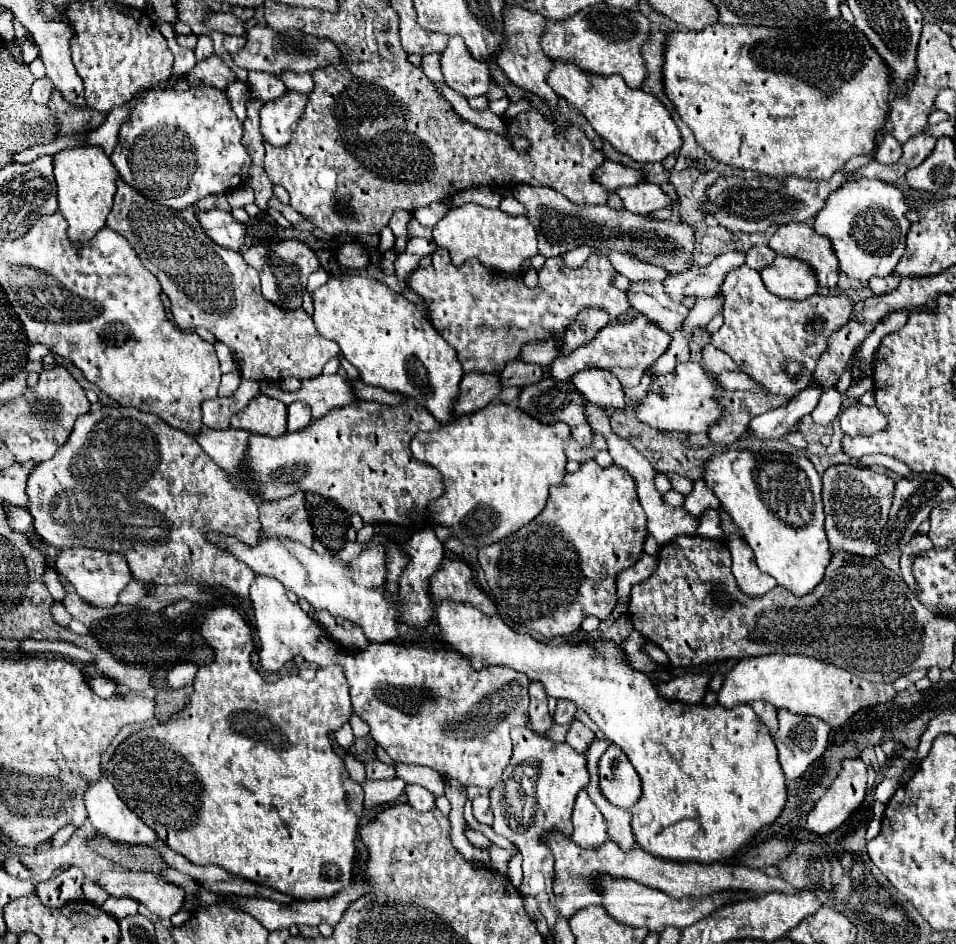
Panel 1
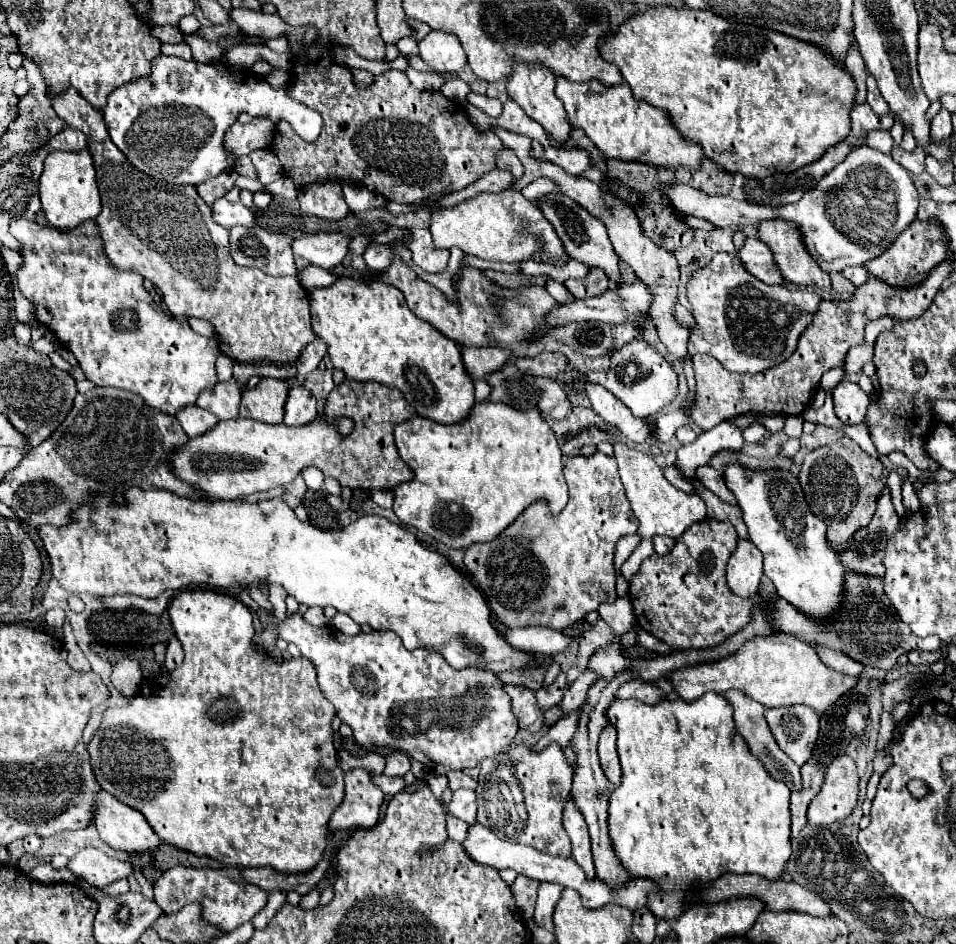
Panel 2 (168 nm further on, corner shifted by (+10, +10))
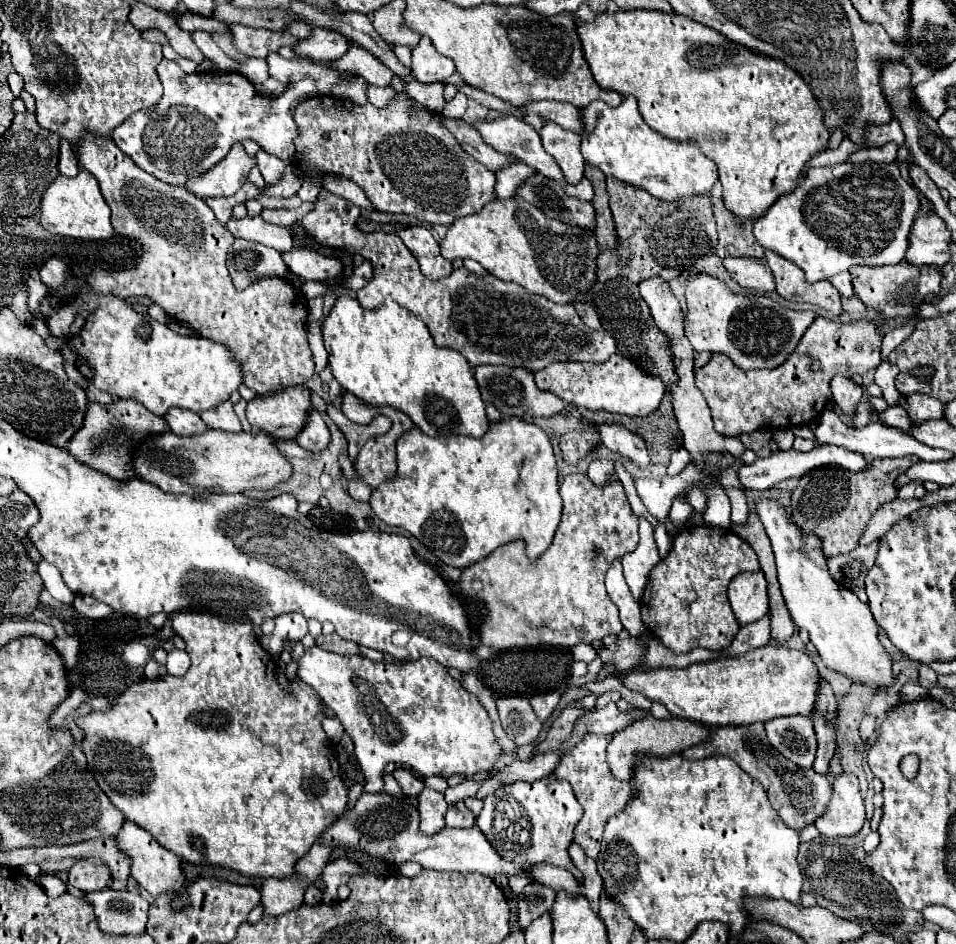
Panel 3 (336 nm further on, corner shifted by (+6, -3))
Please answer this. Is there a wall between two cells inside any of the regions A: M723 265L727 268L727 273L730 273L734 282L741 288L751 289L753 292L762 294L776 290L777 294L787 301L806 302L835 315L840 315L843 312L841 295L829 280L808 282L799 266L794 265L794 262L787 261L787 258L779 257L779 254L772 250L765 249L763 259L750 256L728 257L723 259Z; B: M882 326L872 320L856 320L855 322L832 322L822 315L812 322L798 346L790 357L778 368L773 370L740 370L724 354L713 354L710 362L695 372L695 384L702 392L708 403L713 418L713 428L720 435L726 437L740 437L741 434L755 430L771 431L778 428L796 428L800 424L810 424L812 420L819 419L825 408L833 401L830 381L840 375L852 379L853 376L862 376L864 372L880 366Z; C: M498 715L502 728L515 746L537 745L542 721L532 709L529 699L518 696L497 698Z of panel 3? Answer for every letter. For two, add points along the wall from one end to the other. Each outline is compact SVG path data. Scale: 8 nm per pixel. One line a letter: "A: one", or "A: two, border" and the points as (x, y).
A: two, border (763, 258), (770, 268), (775, 289)
B: one
C: one

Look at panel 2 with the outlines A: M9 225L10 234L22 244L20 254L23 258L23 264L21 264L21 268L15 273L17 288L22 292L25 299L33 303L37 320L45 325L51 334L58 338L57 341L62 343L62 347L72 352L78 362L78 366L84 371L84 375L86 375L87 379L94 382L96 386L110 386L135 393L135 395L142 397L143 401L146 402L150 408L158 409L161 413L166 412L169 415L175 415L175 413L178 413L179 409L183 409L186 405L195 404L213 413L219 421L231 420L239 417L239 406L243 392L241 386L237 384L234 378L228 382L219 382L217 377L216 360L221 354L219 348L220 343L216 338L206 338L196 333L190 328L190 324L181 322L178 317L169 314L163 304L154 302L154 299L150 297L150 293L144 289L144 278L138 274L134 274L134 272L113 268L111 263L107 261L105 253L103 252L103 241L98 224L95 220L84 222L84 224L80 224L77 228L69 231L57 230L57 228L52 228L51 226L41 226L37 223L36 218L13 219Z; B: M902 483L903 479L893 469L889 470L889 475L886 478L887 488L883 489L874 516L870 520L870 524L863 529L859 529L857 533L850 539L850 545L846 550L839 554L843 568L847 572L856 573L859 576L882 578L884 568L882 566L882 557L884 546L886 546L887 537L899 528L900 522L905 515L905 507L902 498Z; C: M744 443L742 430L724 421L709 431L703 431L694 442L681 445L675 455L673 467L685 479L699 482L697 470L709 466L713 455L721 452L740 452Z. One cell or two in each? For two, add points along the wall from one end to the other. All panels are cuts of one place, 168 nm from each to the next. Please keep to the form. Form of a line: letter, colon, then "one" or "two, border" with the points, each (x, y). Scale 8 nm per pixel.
A: two, border (218, 382), (211, 388), (204, 390), (197, 397), (195, 403)
B: two, border (887, 487), (893, 509), (901, 518)
C: one

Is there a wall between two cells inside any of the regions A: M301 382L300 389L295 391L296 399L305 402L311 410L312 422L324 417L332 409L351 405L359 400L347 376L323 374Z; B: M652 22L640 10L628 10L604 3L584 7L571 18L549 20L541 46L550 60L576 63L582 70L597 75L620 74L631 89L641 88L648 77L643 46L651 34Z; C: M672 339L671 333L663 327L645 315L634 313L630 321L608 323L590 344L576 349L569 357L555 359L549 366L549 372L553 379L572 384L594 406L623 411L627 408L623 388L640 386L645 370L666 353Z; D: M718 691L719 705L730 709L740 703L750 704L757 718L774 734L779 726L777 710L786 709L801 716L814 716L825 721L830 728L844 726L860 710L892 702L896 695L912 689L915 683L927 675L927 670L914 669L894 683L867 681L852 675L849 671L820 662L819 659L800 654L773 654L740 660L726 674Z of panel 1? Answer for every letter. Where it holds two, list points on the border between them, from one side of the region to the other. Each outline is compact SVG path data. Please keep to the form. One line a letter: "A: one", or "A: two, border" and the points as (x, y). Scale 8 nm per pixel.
A: one
B: one
C: two, border (569, 381), (569, 378), (574, 373), (585, 368), (596, 367), (608, 370), (623, 387)
D: two, border (749, 703), (754, 700), (764, 700), (777, 709)

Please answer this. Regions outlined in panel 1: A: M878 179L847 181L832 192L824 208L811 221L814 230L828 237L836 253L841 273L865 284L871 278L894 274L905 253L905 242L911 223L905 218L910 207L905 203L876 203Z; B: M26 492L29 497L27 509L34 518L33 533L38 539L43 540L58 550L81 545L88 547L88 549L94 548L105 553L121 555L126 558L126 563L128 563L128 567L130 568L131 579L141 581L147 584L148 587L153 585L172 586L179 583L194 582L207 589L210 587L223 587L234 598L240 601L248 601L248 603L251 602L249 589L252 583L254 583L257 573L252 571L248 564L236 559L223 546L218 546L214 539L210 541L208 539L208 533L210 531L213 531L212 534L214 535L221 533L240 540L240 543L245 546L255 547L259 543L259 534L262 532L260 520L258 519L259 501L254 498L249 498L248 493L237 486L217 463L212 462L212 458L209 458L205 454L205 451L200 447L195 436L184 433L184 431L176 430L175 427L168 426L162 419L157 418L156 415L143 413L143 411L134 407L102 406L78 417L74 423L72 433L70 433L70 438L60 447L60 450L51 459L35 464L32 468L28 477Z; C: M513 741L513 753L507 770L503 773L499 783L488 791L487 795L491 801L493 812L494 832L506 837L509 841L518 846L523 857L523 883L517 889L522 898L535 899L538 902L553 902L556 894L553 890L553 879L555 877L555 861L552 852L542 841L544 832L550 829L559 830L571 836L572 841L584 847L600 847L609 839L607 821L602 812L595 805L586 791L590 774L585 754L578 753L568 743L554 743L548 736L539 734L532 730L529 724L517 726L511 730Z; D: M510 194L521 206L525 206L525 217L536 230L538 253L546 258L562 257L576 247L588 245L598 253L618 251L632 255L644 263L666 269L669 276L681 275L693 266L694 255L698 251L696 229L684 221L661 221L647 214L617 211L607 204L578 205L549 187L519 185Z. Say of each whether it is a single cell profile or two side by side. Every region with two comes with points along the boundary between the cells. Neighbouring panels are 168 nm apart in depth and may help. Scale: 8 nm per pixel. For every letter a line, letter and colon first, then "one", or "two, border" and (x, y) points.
A: one
B: one
C: two, border (585, 788), (582, 788), (577, 793), (573, 802), (570, 817), (572, 824), (571, 835)
D: one

